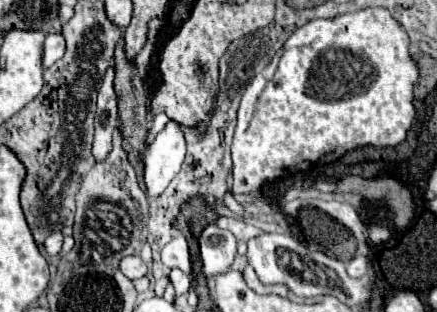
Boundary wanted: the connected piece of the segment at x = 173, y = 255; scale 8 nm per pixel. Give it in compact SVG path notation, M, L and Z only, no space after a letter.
M177 233L173 237L173 241L169 241L163 251L161 251L161 259L167 267L177 267L181 269L183 273L191 273L191 253L189 253L189 247L187 247L187 239Z

